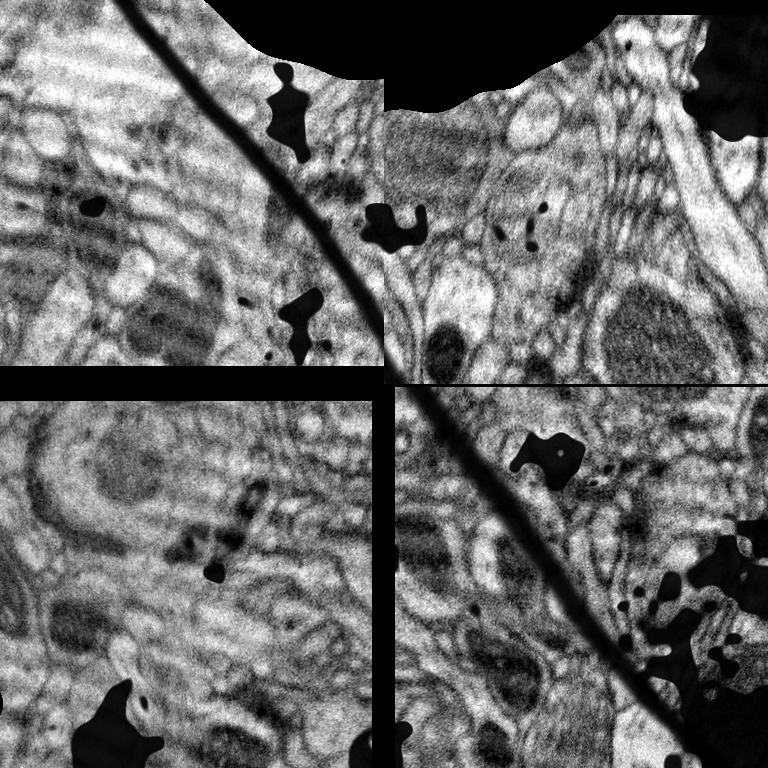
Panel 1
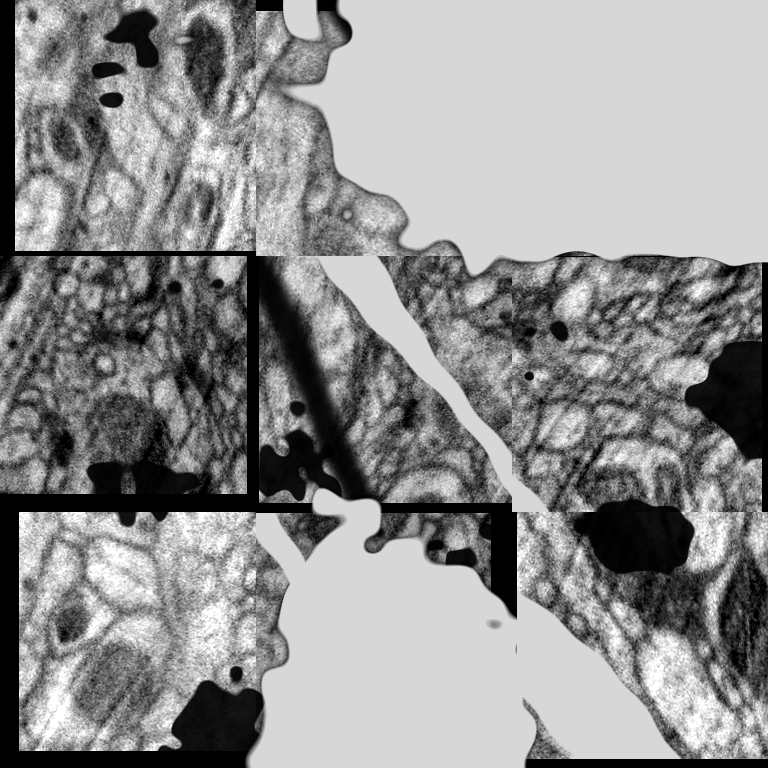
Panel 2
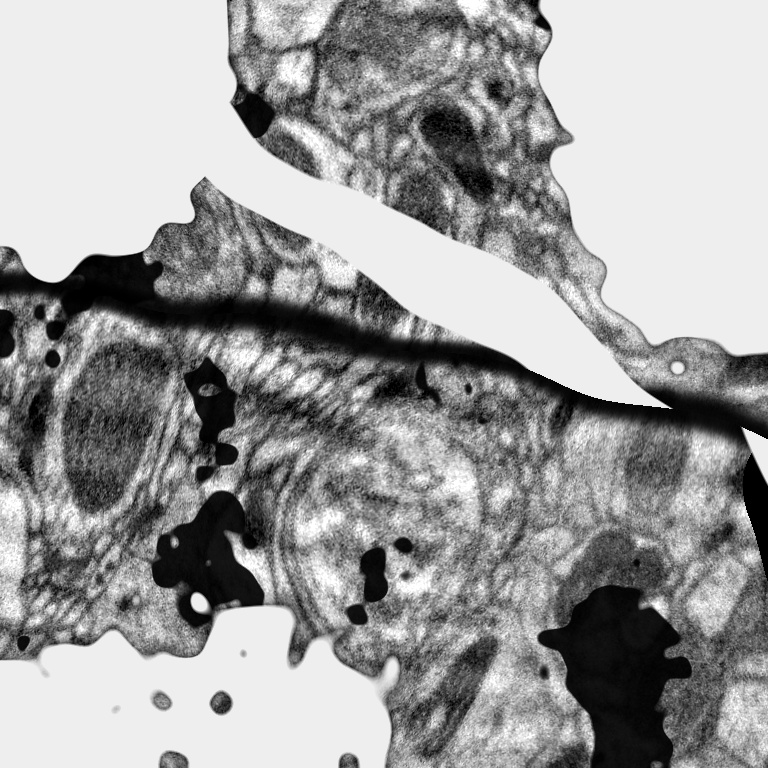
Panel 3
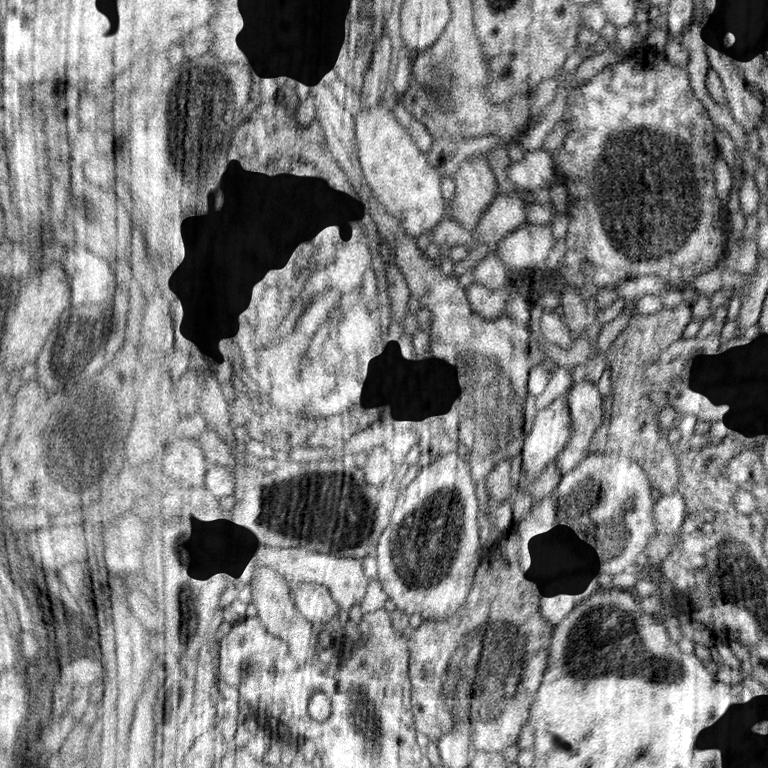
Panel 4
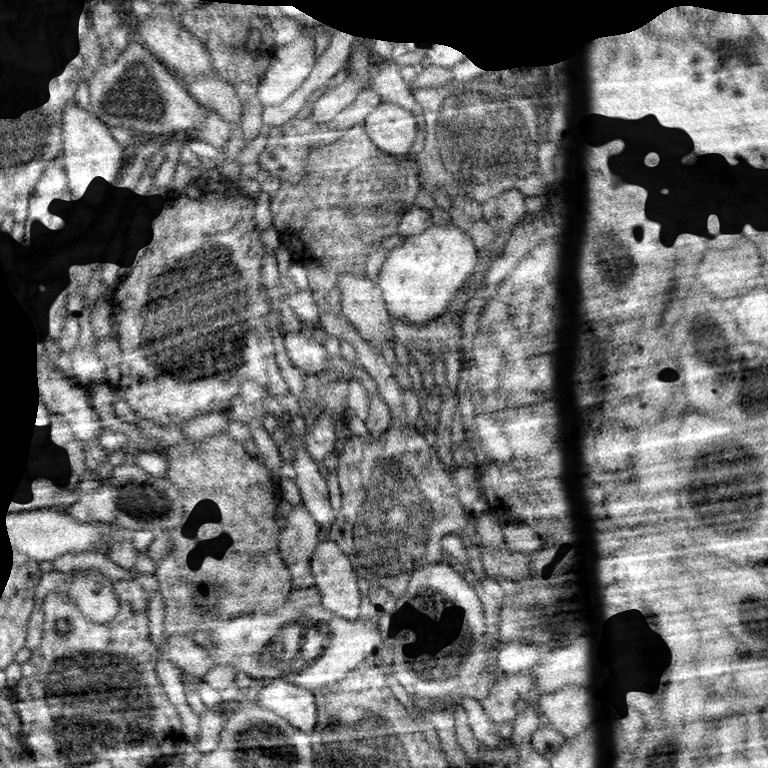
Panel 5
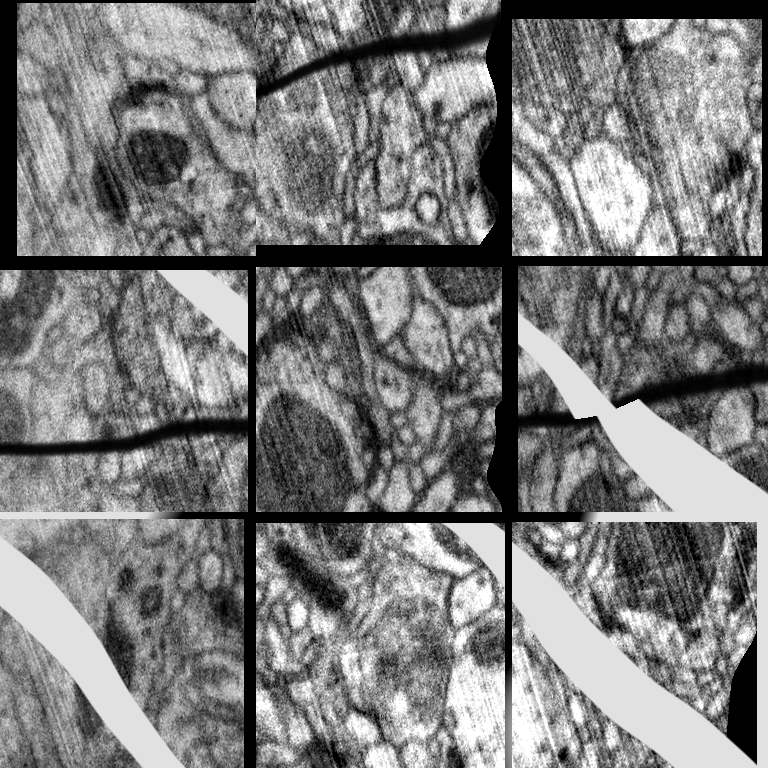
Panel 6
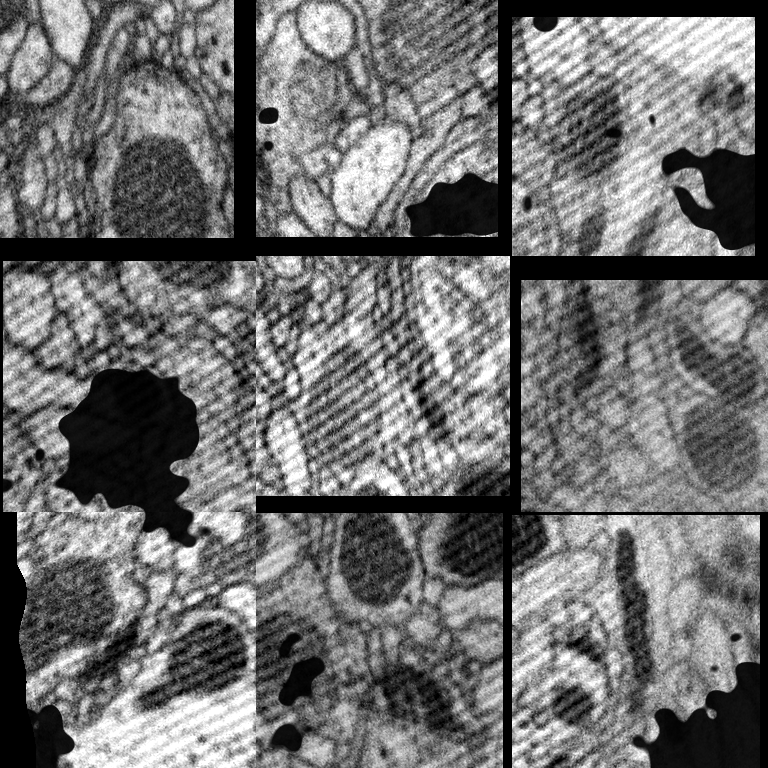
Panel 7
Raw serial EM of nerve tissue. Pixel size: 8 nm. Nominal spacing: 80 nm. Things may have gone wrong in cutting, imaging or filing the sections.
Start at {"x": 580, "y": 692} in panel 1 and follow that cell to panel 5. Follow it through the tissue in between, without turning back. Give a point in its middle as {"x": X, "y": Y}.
{"x": 362, "y": 738}

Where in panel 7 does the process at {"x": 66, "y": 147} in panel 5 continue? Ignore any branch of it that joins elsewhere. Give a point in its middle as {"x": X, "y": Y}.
{"x": 62, "y": 15}

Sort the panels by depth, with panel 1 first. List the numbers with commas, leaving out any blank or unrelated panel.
1, 3, 6, 5, 7, 4, 2

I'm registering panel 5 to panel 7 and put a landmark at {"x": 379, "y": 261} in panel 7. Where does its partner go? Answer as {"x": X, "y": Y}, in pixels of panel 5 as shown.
{"x": 423, "y": 361}

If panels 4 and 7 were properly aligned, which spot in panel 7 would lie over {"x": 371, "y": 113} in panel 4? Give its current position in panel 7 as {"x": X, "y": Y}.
{"x": 397, "y": 115}

